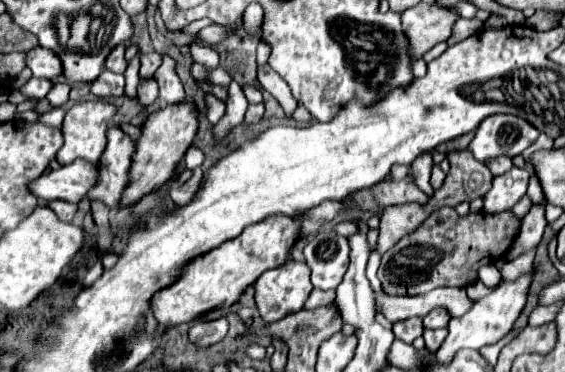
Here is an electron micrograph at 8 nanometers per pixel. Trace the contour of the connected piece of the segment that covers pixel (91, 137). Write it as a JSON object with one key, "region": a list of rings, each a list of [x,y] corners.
{"region":[[[88,100],[88,102],[78,102],[74,104],[66,116],[64,116],[64,124],[62,124],[62,136],[64,136],[64,144],[58,150],[56,160],[66,166],[74,160],[86,160],[86,162],[98,162],[104,148],[106,148],[106,130],[110,126],[110,118],[114,116],[116,108],[108,102],[102,100]]]}

